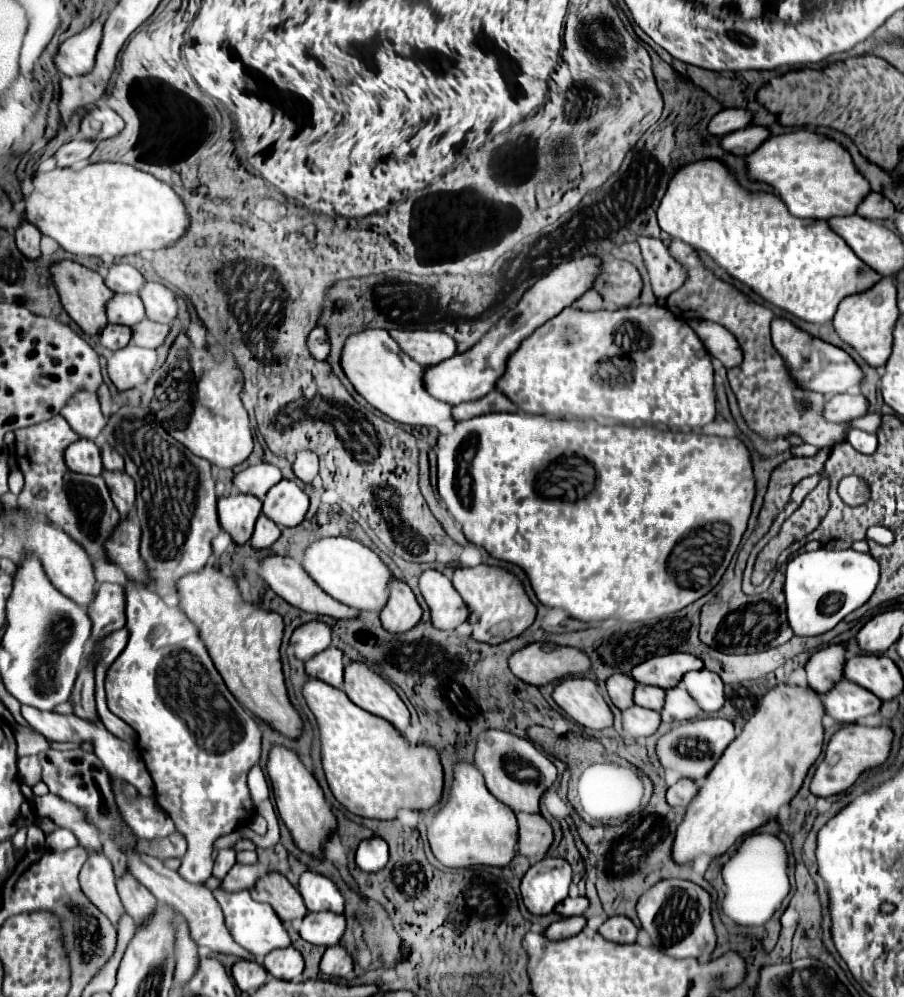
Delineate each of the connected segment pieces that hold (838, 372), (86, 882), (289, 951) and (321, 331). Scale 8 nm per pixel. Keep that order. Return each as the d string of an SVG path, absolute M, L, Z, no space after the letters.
M776 317L772 321L772 343L778 349L778 353L784 357L796 385L804 389L812 389L826 395L838 395L856 389L864 381L864 373L860 365L844 349L830 345L818 337L812 337L810 333L798 329L788 319Z
M102 851L88 855L88 861L80 871L80 885L92 905L100 907L102 913L118 927L118 921L126 913L126 909L116 893L112 865Z
M286 947L286 949L274 949L264 959L264 969L272 973L276 979L294 981L304 971L304 959L298 949Z
M324 327L312 329L312 333L308 335L308 351L312 351L312 357L318 361L324 361L328 357L330 345L328 345L328 335Z

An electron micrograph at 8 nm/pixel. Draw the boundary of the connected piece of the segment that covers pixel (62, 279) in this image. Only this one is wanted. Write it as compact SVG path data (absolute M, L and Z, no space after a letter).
M64 259L64 261L50 265L50 275L52 275L52 283L56 285L56 291L60 295L60 301L62 301L62 307L66 309L66 313L80 325L80 329L84 333L88 333L90 337L96 337L98 329L108 323L106 321L106 301L114 295L104 285L104 279L100 277L100 273L90 267L80 265L76 261Z

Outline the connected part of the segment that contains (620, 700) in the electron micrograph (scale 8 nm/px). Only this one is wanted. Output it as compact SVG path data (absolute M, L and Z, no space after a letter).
M624 673L612 675L606 681L608 695L610 695L612 703L620 709L628 709L628 707L634 705L634 699L632 699L634 687L636 687L636 681L632 681L632 675L624 675Z

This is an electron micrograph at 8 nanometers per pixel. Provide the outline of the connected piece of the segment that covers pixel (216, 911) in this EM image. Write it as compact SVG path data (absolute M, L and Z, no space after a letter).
M128 849L128 869L146 889L150 889L154 893L158 903L168 903L174 909L180 909L180 915L184 917L184 921L188 921L188 929L192 929L192 941L196 941L198 947L208 947L214 953L226 953L226 955L236 955L240 959L256 961L256 957L252 953L248 953L244 947L240 947L232 941L232 935L228 933L228 929L224 925L224 915L220 913L220 905L212 897L212 891L208 887L192 885L192 883L184 881L178 875L178 871L164 867L160 859L154 859L148 855L138 855L134 849Z

